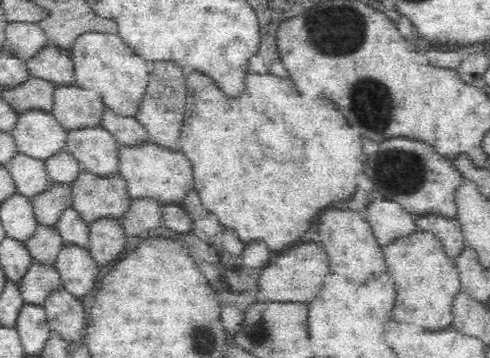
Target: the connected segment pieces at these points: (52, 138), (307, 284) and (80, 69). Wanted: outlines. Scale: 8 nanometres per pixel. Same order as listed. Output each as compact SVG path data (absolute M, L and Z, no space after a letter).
M32 109L17 115L16 122L8 134L14 139L18 153L44 160L63 149L66 131L50 113Z
M310 242L310 244L300 244L292 250L288 250L286 254L270 260L270 264L262 270L260 269L260 278L257 279L257 284L260 290L264 290L266 300L294 300L294 302L308 302L322 286L322 278L324 274L330 270L328 260L324 250Z
M117 33L78 34L66 48L73 68L74 83L79 88L94 89L100 93L100 100L125 117L134 117L140 100L147 88L148 68L142 58L138 58L118 36Z

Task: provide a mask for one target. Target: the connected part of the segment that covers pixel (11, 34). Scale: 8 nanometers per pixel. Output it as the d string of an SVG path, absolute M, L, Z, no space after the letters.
M9 22L2 32L4 48L21 59L34 56L48 44L46 35L36 23Z

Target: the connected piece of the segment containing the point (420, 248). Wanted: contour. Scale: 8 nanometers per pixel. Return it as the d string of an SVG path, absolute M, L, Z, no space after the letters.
M416 230L397 236L394 242L382 246L382 254L388 264L388 274L396 284L396 300L390 310L390 318L396 322L418 324L424 328L450 328L452 298L460 292L458 271L451 258L442 250L434 234Z

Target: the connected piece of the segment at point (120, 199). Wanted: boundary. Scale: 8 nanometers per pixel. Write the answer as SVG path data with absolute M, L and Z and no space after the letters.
M81 170L68 187L70 206L89 224L104 217L119 217L130 204L126 183L117 172L100 177Z

